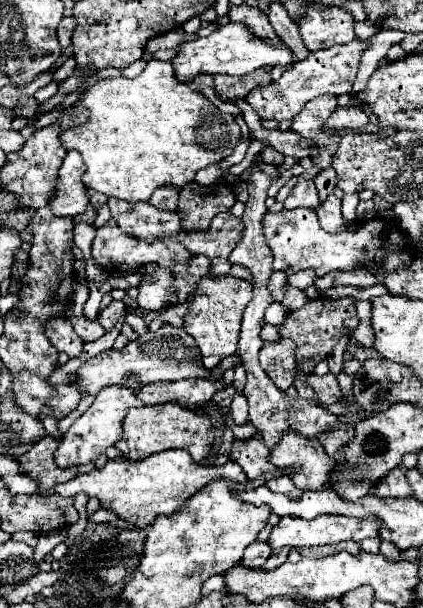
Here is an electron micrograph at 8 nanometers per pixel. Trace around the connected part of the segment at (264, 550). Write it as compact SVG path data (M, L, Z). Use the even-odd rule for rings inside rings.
M256 540L256 542L252 542L252 544L244 550L242 564L244 564L246 568L260 568L260 566L268 560L270 552L272 552L272 548L270 548L268 544Z

